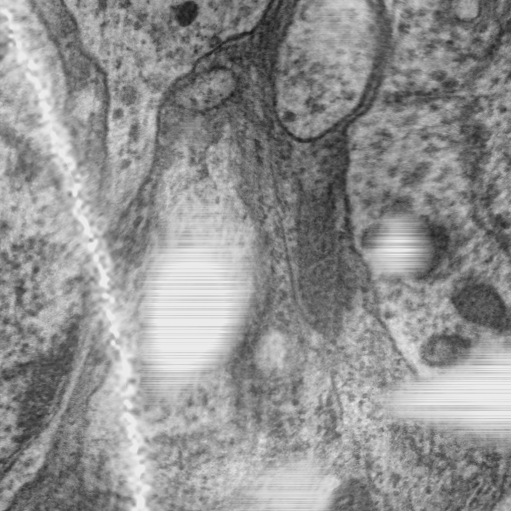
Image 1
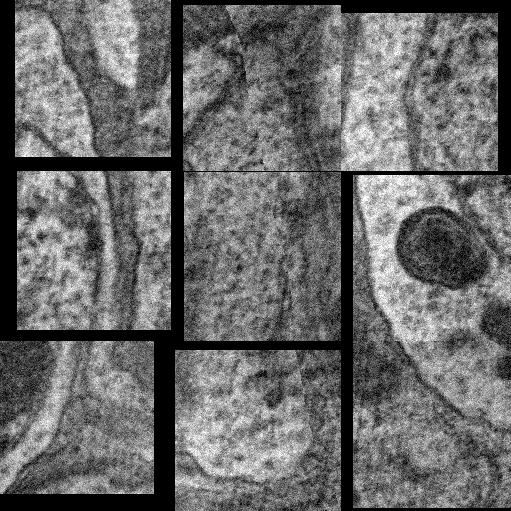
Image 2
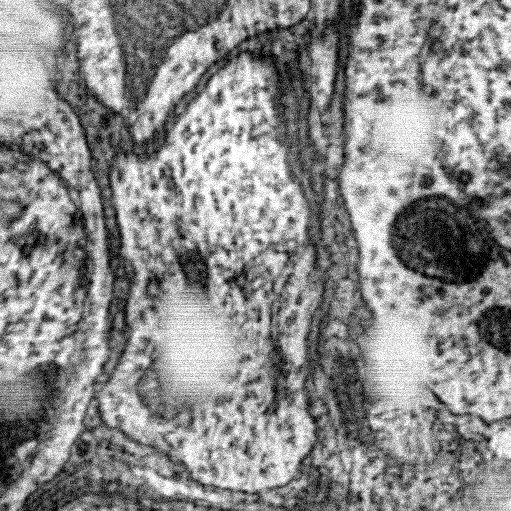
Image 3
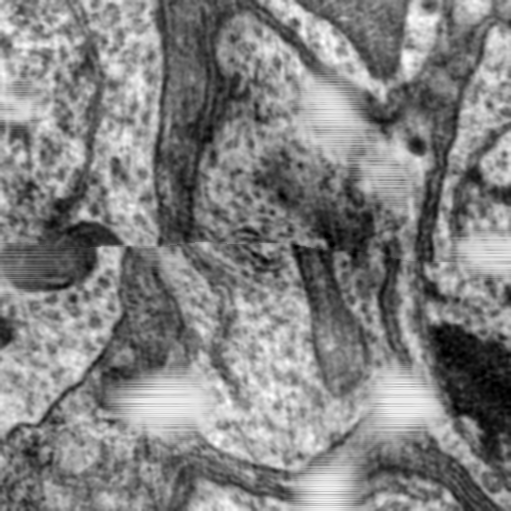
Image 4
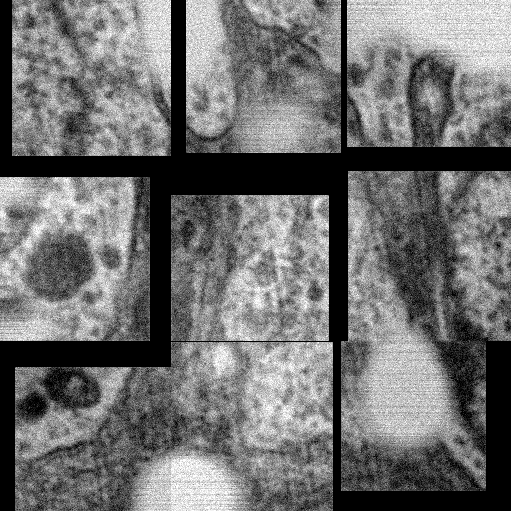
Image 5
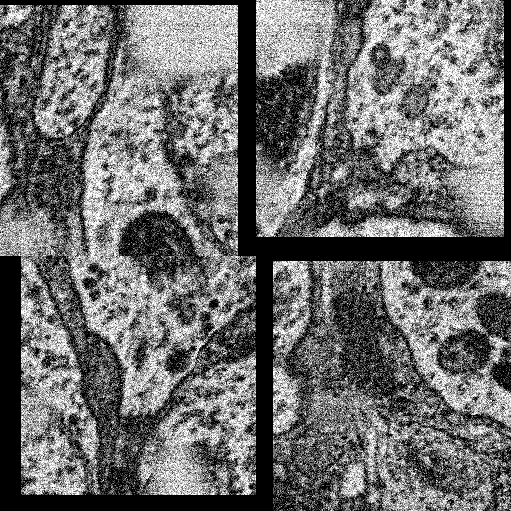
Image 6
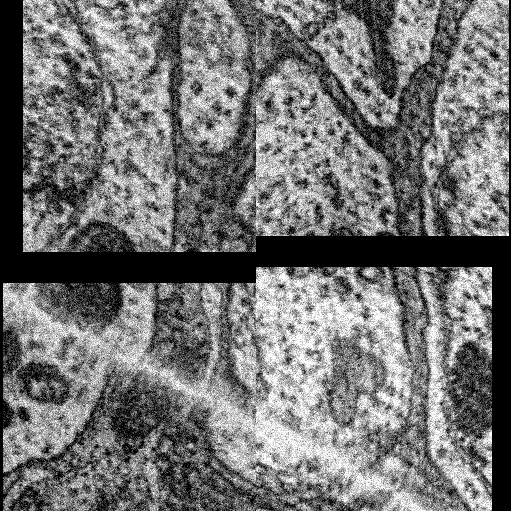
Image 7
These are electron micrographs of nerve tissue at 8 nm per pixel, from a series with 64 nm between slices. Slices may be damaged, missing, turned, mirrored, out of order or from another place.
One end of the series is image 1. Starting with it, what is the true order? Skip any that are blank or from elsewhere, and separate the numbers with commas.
1, 5, 6, 7, 2, 3, 4

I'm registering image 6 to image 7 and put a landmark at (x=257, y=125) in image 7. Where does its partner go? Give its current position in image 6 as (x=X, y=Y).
(x=1, y=126)

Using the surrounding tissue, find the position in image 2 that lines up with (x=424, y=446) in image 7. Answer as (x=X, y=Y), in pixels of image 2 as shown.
(x=57, y=428)

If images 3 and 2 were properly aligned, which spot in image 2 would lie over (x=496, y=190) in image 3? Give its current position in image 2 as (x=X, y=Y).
(x=495, y=204)

